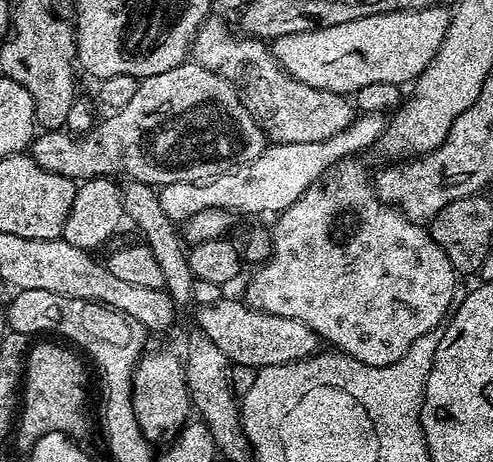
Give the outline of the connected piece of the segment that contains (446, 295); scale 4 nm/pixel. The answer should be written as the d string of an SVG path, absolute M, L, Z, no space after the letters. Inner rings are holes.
M345 160L332 166L319 178L319 181L313 183L311 187L298 199L290 208L280 211L275 215L270 235L272 238L272 254L266 264L260 264L255 267L252 279L248 282L242 294L243 301L252 306L255 310L261 310L274 316L286 316L294 320L302 320L321 339L329 342L329 347L335 348L341 354L348 354L354 360L358 360L367 366L385 366L394 364L406 354L410 344L418 340L418 336L426 336L426 332L437 329L449 317L450 311L454 306L456 294L456 281L458 275L456 270L450 264L446 252L434 244L431 233L421 223L412 222L399 210L390 208L386 203L380 201L375 189L366 179L360 175L360 166L356 160Z

